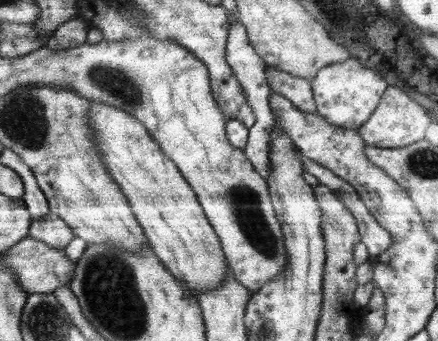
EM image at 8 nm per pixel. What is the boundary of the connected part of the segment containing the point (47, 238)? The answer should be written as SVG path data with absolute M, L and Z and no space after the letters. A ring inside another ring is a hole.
M48 212L44 218L31 221L27 237L44 242L52 248L64 250L73 240L69 226L54 212Z

